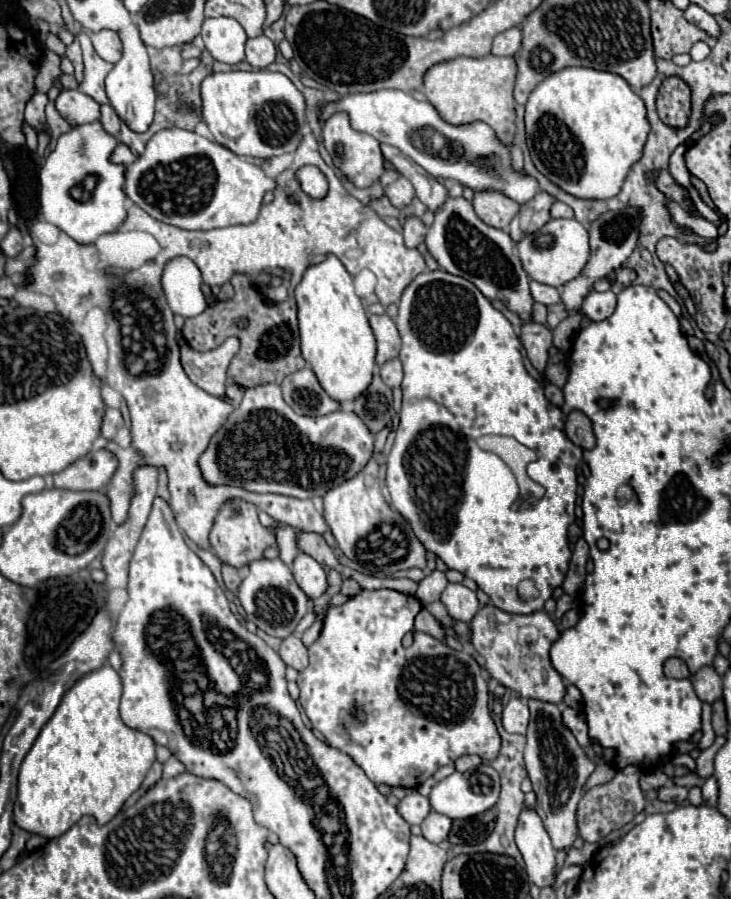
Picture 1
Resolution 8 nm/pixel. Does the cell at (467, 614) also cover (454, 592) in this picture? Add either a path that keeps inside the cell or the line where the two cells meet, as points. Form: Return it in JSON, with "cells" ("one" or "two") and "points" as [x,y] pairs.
{"cells":"one","points":[[464,601]]}

